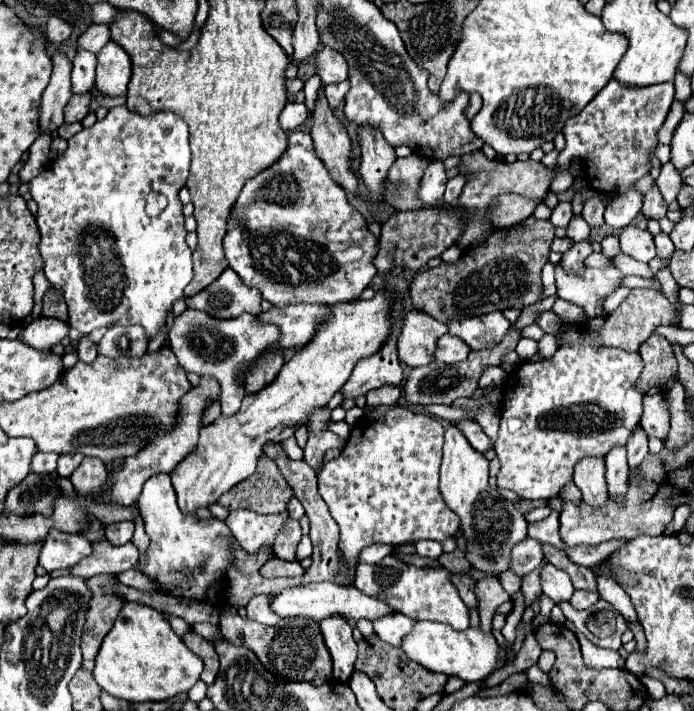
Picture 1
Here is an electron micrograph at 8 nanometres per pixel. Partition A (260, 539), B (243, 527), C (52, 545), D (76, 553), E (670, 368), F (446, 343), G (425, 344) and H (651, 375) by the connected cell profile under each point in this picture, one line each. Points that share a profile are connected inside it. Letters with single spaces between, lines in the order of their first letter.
A B
C D
E H
F
G

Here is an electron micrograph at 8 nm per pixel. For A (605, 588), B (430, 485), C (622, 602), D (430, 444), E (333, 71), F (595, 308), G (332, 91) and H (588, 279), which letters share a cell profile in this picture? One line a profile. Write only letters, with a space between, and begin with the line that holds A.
A C
B D
E
F H
G

